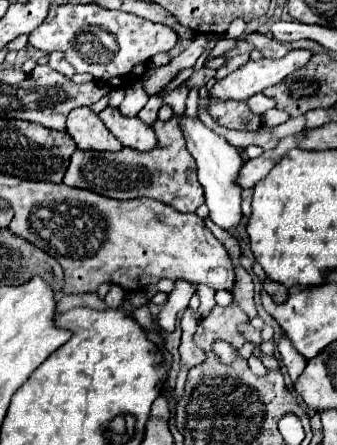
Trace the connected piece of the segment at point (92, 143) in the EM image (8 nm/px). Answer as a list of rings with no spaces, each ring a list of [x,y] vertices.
[[[79,106],[69,112],[67,132],[81,150],[121,150],[121,142],[89,106]]]

